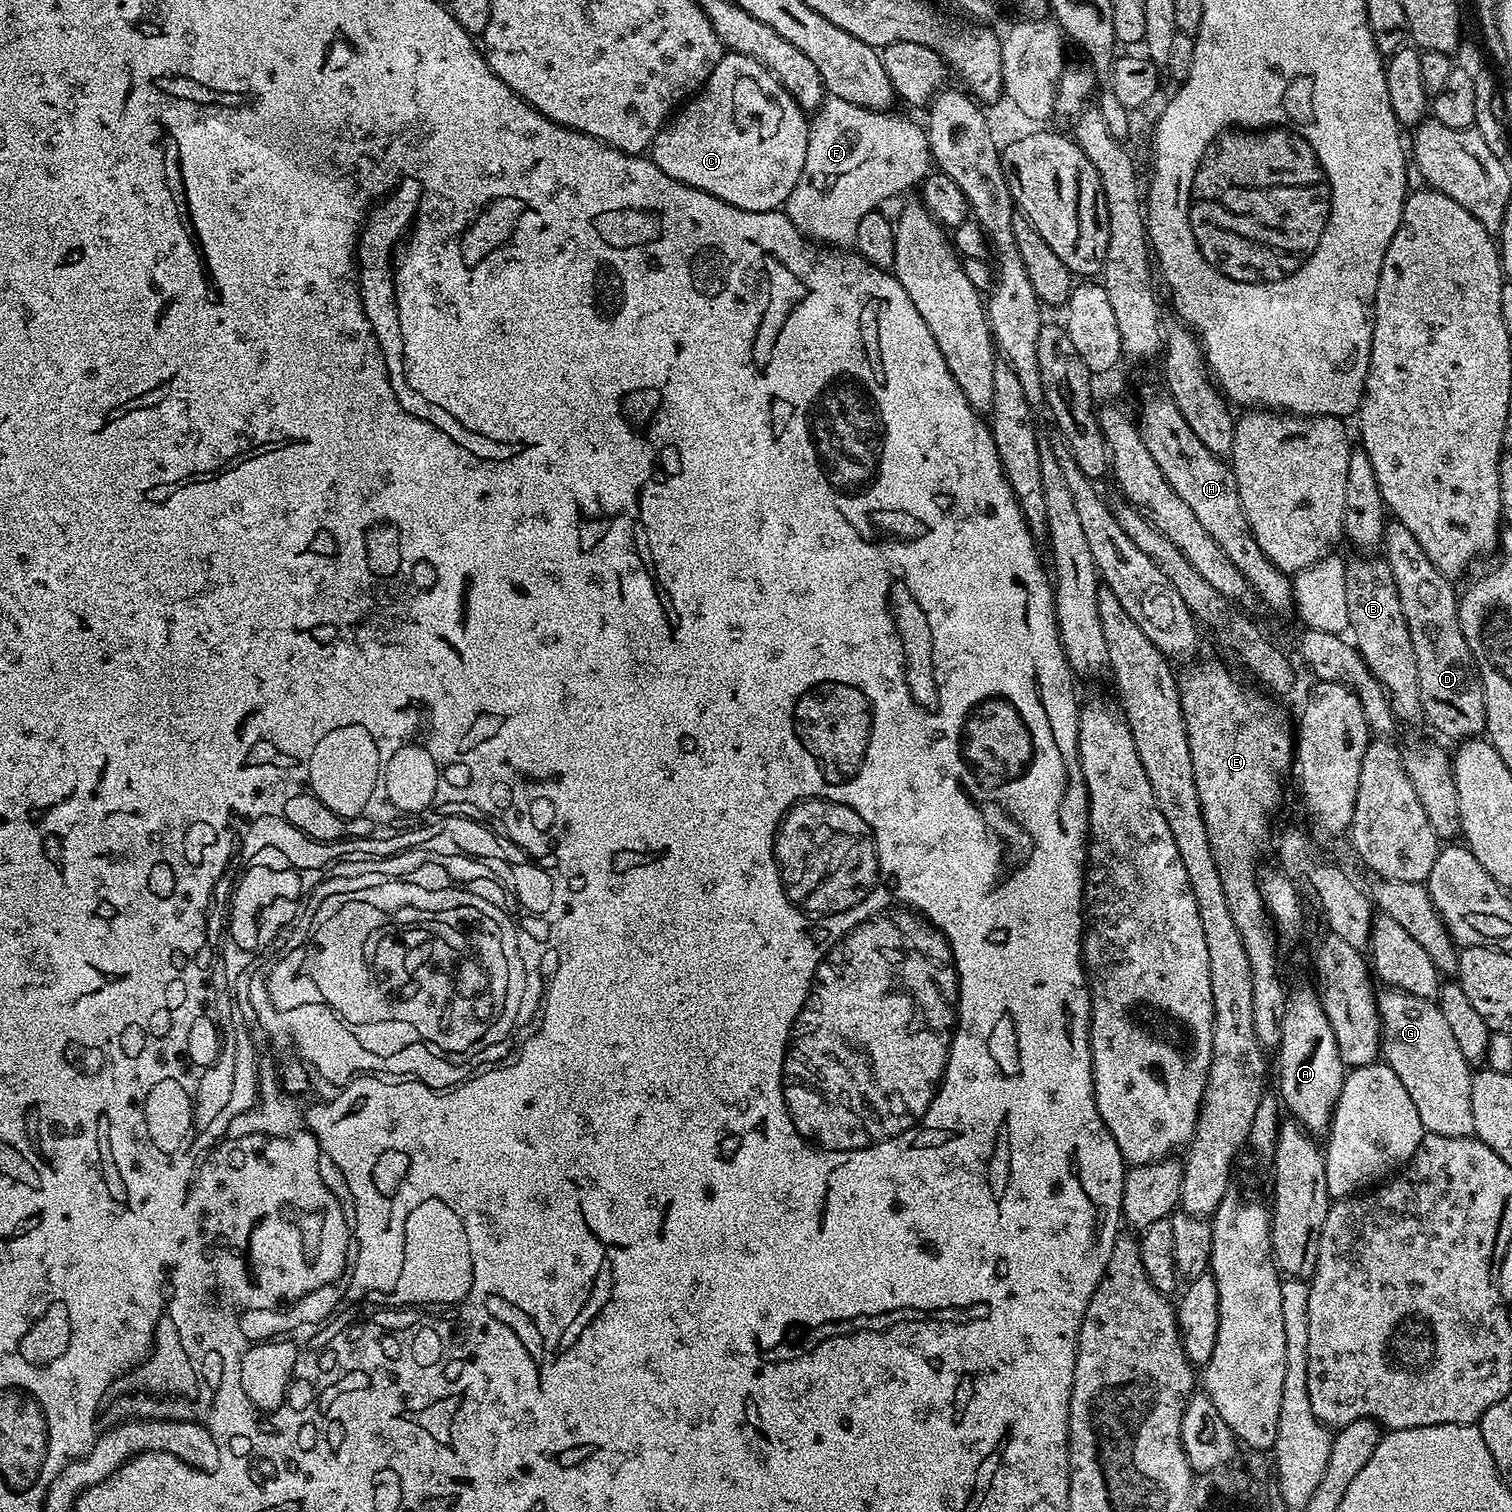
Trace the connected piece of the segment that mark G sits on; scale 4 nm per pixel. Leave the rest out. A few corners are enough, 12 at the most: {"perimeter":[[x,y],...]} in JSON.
{"perimeter":[[1377,995],[1383,1061],[1425,1131],[1473,1135],[1473,1069],[1439,1005]]}

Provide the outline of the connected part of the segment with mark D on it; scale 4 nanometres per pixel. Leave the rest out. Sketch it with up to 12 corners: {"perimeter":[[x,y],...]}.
{"perimeter":[[1406,526],[1382,544],[1425,719],[1479,737],[1485,692],[1453,581]]}

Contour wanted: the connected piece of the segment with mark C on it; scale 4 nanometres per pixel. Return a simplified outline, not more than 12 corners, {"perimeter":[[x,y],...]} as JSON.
{"perimeter":[[725,51],[650,159],[738,210],[787,205],[809,117]]}

